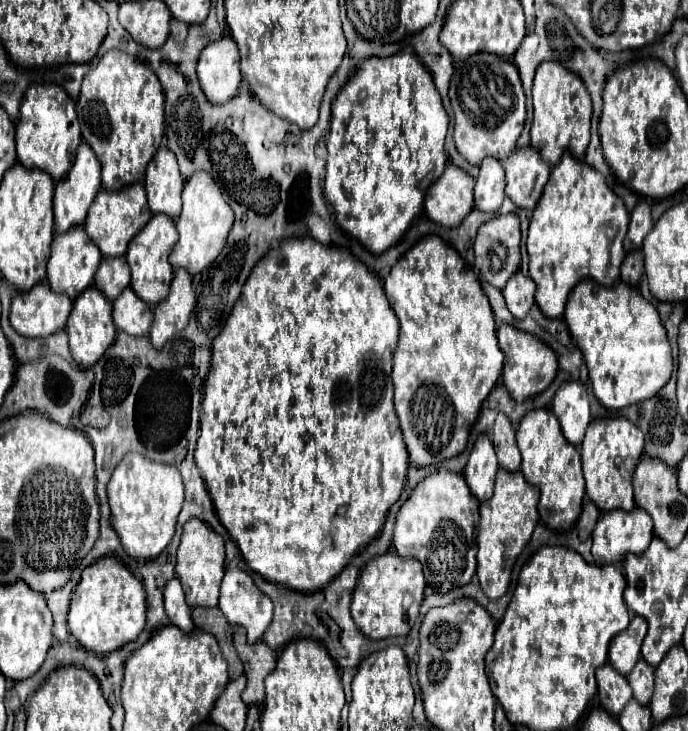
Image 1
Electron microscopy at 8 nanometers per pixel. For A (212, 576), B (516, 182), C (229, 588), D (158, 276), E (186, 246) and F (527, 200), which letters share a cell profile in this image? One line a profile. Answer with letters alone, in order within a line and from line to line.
A
B F
C
D
E

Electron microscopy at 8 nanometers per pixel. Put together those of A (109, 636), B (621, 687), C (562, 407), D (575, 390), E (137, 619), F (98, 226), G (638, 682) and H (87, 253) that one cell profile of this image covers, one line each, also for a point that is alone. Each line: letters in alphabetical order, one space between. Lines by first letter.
A E
B
C D
F
G
H

